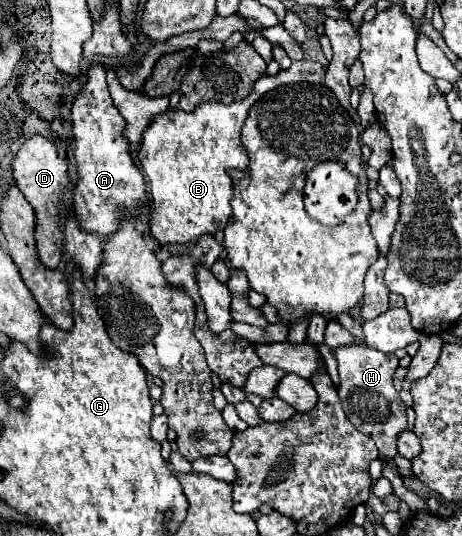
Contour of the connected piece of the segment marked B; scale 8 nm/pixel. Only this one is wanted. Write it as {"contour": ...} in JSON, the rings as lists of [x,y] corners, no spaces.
{"contour":[[[295,61],[289,69],[279,71],[269,77],[263,75],[251,89],[251,93],[239,103],[201,103],[191,113],[183,109],[169,109],[153,117],[153,121],[143,131],[143,141],[139,147],[139,163],[147,181],[151,183],[151,213],[149,227],[151,235],[159,243],[193,243],[199,235],[215,235],[225,227],[231,217],[231,197],[233,185],[227,175],[229,167],[243,169],[247,167],[247,153],[239,147],[239,135],[243,119],[251,103],[265,95],[267,91],[289,85],[289,83],[319,83],[323,81],[325,71],[321,63],[313,61]]]}

